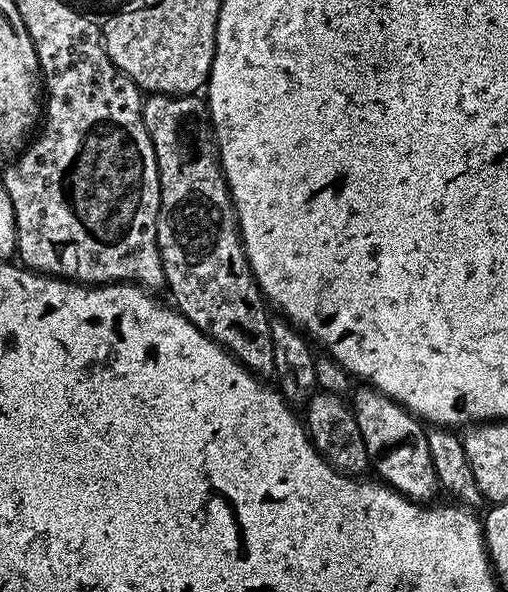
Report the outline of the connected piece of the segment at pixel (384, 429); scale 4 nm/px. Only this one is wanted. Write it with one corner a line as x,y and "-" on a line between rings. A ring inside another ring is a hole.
367,384
357,385
350,397
351,410
358,420
358,432
362,432
362,440
366,440
368,461
371,469
376,469
375,477
388,483
403,498
421,504
431,503
435,499
432,497
440,490
440,481
434,472
434,460
430,460
428,430
421,419
381,390

